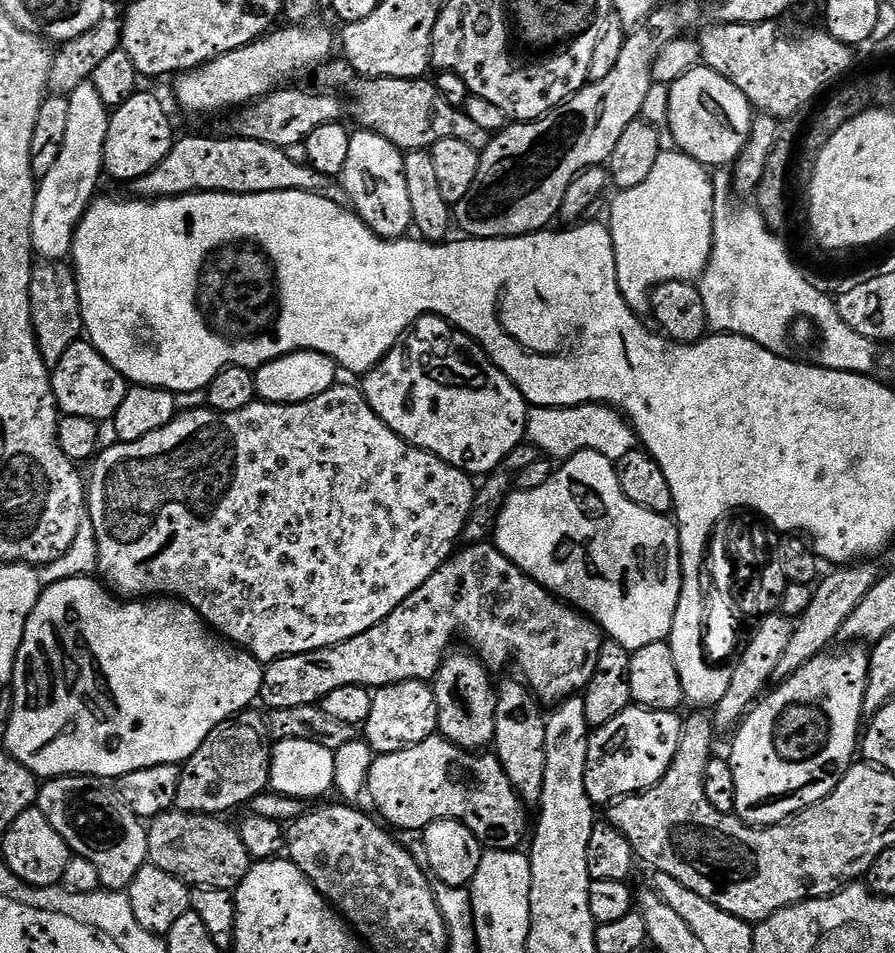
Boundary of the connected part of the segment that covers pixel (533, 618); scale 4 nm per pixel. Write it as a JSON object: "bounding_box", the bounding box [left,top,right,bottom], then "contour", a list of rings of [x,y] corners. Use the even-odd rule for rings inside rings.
{"bounding_box":[259,543,605,709],"contour":[[[469,543],[462,548],[449,556],[445,564],[421,588],[410,594],[410,598],[403,600],[385,620],[370,630],[341,644],[306,654],[284,656],[267,665],[259,694],[262,704],[264,700],[265,709],[319,705],[320,699],[330,694],[330,690],[338,690],[338,686],[353,684],[375,690],[407,680],[431,681],[437,670],[444,665],[444,658],[449,655],[455,636],[465,636],[472,643],[471,651],[493,673],[502,671],[511,660],[516,660],[524,670],[523,679],[541,705],[563,704],[583,693],[590,678],[594,678],[594,670],[598,670],[598,650],[605,642],[598,625],[584,613],[547,592],[537,580],[531,580],[518,565],[510,562],[510,558],[499,552],[495,543]]]}

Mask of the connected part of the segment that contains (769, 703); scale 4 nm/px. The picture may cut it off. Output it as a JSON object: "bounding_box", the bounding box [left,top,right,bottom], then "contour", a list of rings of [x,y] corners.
{"bounding_box":[730,646,869,828],"contour":[[[848,646],[843,650],[845,652],[825,651],[806,662],[806,666],[788,680],[779,681],[775,685],[776,692],[769,691],[735,729],[730,755],[736,787],[735,815],[746,823],[767,828],[770,824],[791,820],[803,808],[828,797],[857,759],[862,721],[866,716],[864,695],[868,685],[869,653],[860,646]]]}

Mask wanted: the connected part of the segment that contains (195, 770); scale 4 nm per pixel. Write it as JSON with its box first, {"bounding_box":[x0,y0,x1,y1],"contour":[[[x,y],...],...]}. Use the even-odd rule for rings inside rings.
{"bounding_box":[175,710,274,814],"contour":[[[245,710],[222,722],[210,730],[206,742],[198,746],[198,750],[190,759],[185,760],[180,768],[178,778],[178,794],[175,807],[181,812],[198,812],[201,814],[228,814],[231,808],[240,808],[243,804],[251,805],[256,797],[269,787],[270,766],[274,741],[268,735],[268,722],[256,710]]]}

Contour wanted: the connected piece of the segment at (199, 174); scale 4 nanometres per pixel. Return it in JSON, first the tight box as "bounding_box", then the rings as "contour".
{"bounding_box":[134,136,329,198],"contour":[[[184,136],[173,143],[170,154],[150,174],[134,181],[140,198],[189,196],[191,192],[232,192],[249,196],[263,192],[298,190],[323,193],[329,177],[318,174],[308,163],[298,165],[286,158],[283,148],[243,138],[215,140],[212,136]]]}

